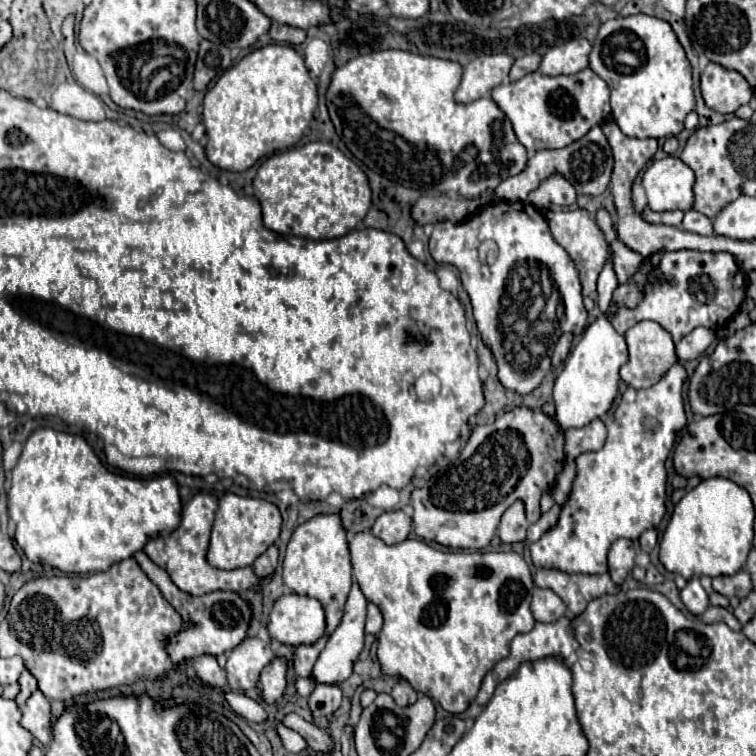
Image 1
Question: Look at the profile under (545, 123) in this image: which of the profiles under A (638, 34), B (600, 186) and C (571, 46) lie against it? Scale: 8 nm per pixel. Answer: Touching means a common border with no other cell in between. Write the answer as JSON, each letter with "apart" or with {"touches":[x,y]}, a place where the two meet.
{"A":{"touches":[607,88]},"B":{"touches":[565,145]},"C":{"touches":[562,74]}}

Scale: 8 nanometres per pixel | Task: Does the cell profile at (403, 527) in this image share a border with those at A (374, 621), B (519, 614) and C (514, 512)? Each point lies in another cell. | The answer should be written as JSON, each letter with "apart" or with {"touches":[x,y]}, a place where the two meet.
{"A":"apart","B":{"touches":[383,541]},"C":"apart"}

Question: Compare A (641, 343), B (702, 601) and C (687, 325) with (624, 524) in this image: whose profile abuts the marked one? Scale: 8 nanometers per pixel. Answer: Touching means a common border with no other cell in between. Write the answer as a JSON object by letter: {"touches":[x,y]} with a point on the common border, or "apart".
{"A":{"touches":[656,382]},"B":"apart","C":"apart"}

